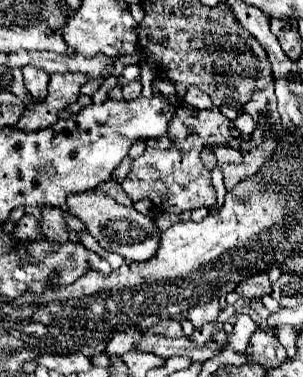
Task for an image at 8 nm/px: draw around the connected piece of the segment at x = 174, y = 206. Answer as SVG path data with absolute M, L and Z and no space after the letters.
M181 103L167 127L167 133L159 139L149 139L143 157L135 159L133 169L123 179L125 193L135 199L149 199L161 211L183 213L187 209L211 207L215 203L215 191L211 187L211 171L203 167L201 149L207 143L221 145L231 139L233 123L217 109L197 109L189 103Z

